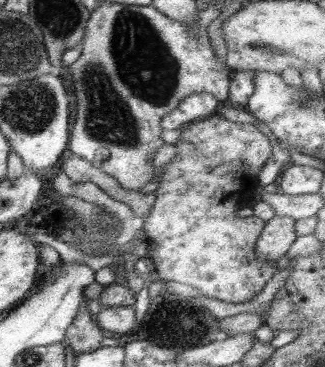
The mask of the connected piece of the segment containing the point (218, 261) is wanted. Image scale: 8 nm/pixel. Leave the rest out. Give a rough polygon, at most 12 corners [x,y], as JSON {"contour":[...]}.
{"contour":[[191,122],[142,228],[163,281],[249,302],[278,272],[241,218],[272,155]]}

